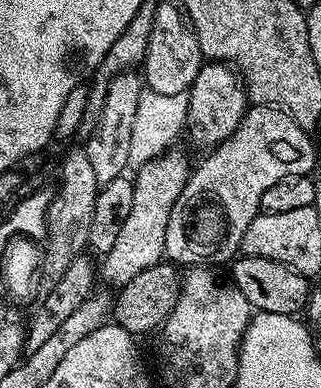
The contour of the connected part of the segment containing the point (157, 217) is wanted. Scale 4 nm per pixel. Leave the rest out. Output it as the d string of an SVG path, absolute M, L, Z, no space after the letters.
M171 149L148 161L143 167L137 168L133 176L132 210L116 236L116 245L112 245L107 255L101 256L100 259L101 278L103 275L104 278L111 279L114 285L132 281L136 273L163 262L166 254L164 237L168 233L170 210L172 205L176 205L176 197L180 197L192 170L192 163L186 160L184 152L178 150Z

